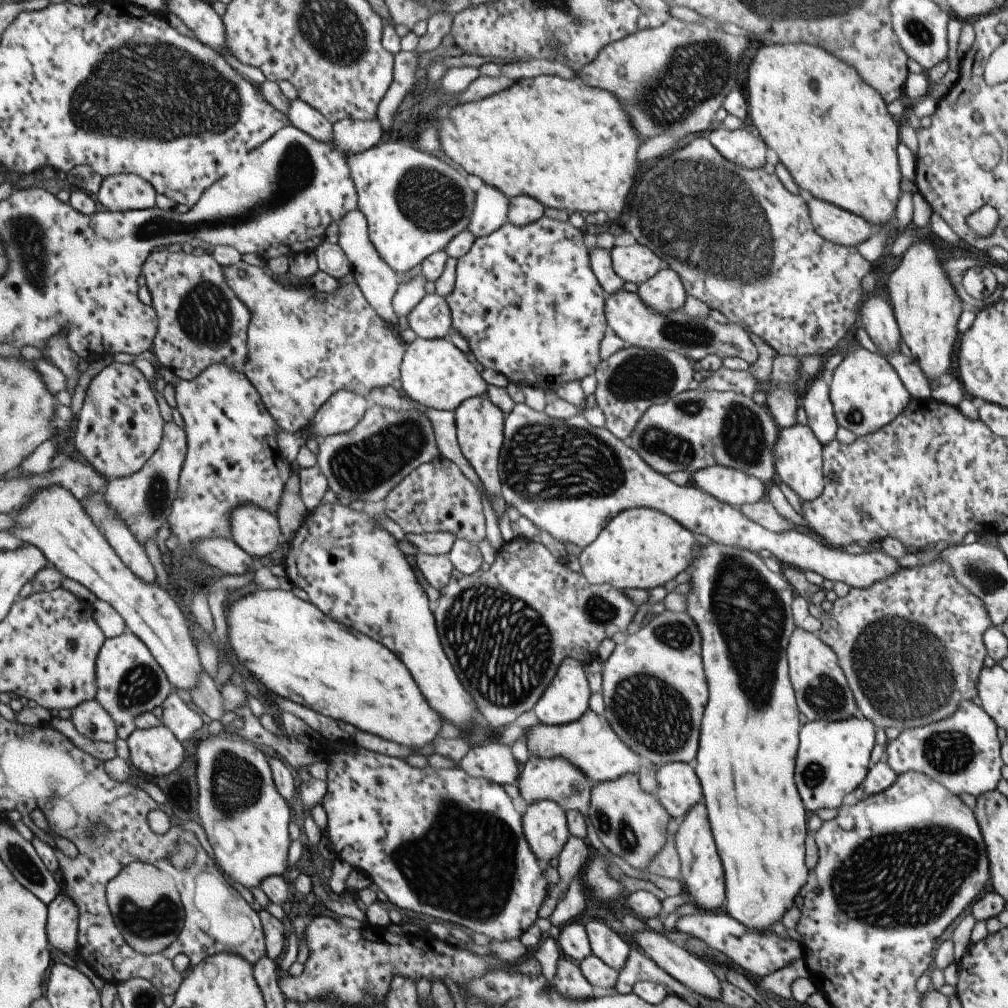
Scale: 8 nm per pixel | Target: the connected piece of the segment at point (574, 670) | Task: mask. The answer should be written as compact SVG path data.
M565 658L549 686L533 706L539 723L562 725L577 720L587 709L589 686L580 662Z

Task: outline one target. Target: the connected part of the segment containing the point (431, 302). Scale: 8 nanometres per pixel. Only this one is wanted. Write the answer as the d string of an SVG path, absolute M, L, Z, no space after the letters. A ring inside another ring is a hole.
M435 293L423 295L405 317L411 330L422 339L442 339L451 328L449 307Z

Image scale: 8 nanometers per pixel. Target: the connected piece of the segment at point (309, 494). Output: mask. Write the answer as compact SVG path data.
M317 466L294 469L298 478L298 489L305 508L310 512L317 507L323 493L328 489L326 476Z

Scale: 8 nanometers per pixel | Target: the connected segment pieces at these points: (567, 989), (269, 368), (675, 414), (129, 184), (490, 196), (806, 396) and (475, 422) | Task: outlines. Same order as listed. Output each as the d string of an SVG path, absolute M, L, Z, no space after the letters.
M567 957L557 961L552 986L561 996L570 999L586 999L593 994L592 986L581 974L577 963L571 962Z
M241 260L221 270L227 286L251 313L246 330L247 358L242 373L284 432L295 433L305 429L317 409L335 391L345 389L367 398L372 388L383 388L399 378L405 344L397 329L381 320L367 304L350 273L337 279L333 292L321 293L312 287L286 289L265 273L261 266L254 267Z
M697 388L685 389L664 403L649 406L629 433L626 443L645 464L665 476L676 470L692 475L696 470L715 464L740 470L770 485L775 481L773 445L777 433L770 414L764 406L753 402L751 396Z
M133 173L108 176L95 196L103 209L127 212L155 206L156 191L147 181Z
M489 185L474 192L474 203L466 229L474 236L484 237L507 222L509 198Z
M826 375L815 376L803 390L801 402L807 416L807 426L816 436L821 446L835 439L838 424L835 420L832 404L828 395L828 380Z
M484 394L465 399L459 403L459 406L452 413L454 414L456 428L456 441L461 454L475 471L486 496L499 495L498 452L503 442L502 432L505 414L496 406L493 406Z

